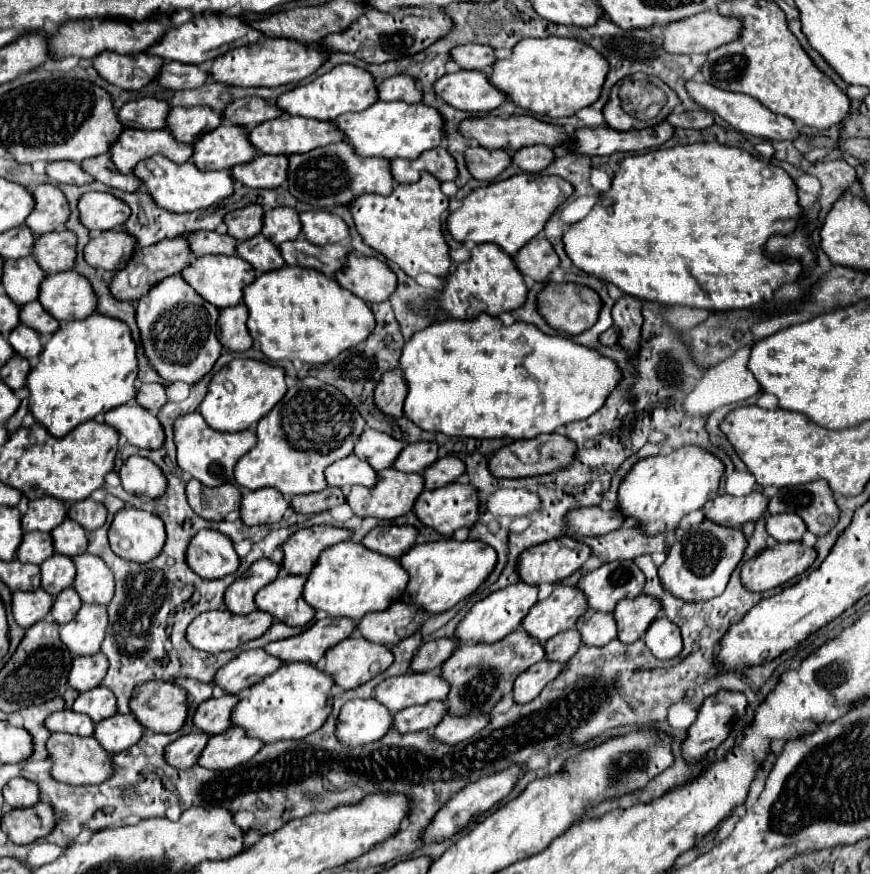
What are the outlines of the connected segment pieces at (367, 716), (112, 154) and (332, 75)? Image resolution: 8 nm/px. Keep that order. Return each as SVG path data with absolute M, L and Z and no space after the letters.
M355 699L343 705L335 737L347 747L359 747L373 741L379 741L391 729L391 713L381 705L375 705L371 699Z
M123 129L121 135L109 147L109 159L119 169L119 173L131 173L137 161L143 161L155 153L171 159L173 163L185 163L191 159L191 145L175 141L175 137L167 133L167 129Z
M335 65L329 73L315 77L313 81L305 85L297 85L295 89L283 93L275 105L283 109L289 115L319 119L319 121L333 121L341 113L351 111L363 111L377 99L375 93L375 79L365 69L359 69L355 65Z

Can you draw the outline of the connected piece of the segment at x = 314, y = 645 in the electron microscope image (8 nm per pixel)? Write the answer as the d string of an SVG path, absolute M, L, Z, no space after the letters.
M343 617L343 619L319 619L309 629L305 629L299 635L267 643L263 649L265 653L281 659L283 663L289 661L303 661L319 665L323 661L323 655L331 645L337 645L339 641L351 637L351 629L355 629L355 621Z

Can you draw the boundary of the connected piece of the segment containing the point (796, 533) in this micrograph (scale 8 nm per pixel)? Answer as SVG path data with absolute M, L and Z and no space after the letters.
M783 513L783 515L769 515L765 521L767 533L777 539L779 543L789 543L789 541L801 541L803 533L807 527L803 525L803 519L793 513Z

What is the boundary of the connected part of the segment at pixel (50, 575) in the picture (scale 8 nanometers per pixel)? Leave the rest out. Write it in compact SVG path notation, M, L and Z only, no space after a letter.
M53 555L47 561L41 563L41 589L45 589L49 595L57 595L63 589L71 585L75 579L75 565L71 565L69 557Z

